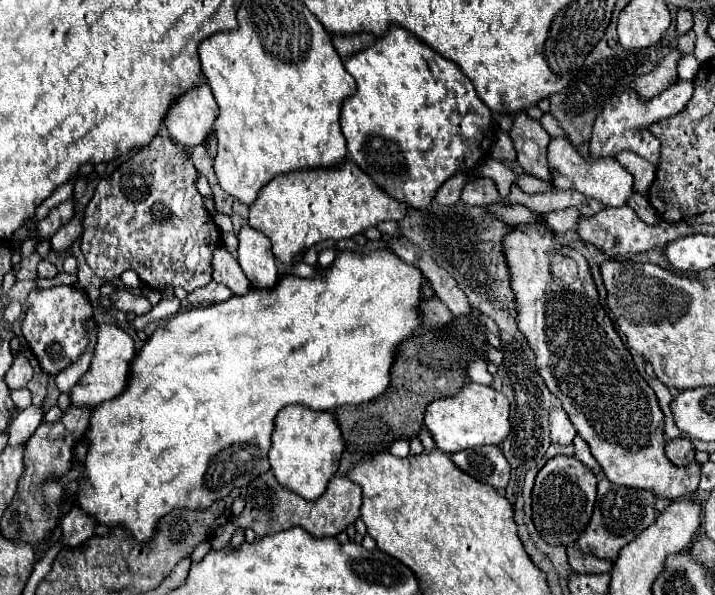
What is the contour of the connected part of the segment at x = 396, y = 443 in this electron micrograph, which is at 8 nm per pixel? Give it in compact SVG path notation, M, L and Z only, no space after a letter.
M397 438L397 440L393 440L389 452L391 452L393 456L401 456L401 458L405 458L405 456L409 456L409 442L407 442L405 438Z

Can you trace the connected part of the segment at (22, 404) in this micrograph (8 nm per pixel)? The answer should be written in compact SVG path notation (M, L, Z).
M27 388L11 390L11 399L15 402L15 407L23 410L31 404L31 393Z

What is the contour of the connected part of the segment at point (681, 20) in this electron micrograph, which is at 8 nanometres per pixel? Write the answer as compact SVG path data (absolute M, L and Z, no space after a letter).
M679 10L679 14L677 14L677 30L679 30L679 34L689 32L691 28L693 28L693 14L687 12L687 10Z

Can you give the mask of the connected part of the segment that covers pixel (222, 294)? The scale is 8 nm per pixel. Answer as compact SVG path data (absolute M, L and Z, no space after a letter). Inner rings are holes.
M211 282L211 284L207 284L205 288L193 290L193 292L187 296L187 300L189 300L189 304L193 304L193 306L201 306L201 304L223 302L223 300L227 300L229 296L231 296L231 290L229 290L229 288L225 288L225 286L217 284L217 282Z

